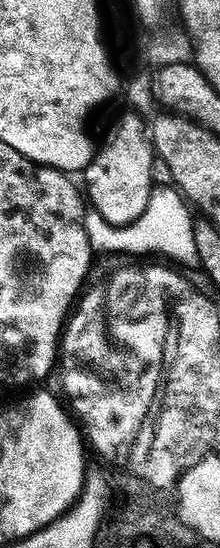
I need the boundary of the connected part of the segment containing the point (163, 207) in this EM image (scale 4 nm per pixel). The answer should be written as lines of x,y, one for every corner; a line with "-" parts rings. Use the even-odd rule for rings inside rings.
175,187
153,188
150,199
146,203
146,211
142,211
142,215
138,215
138,219
134,219
129,225
113,225
108,229
111,224
106,223
102,215
90,217
86,212
84,214
88,242
92,244
97,254
161,253
162,256
169,257
169,259
164,258
169,262
177,261
177,263
172,262
177,266
197,264
198,252
194,243
193,220
194,213
189,202

